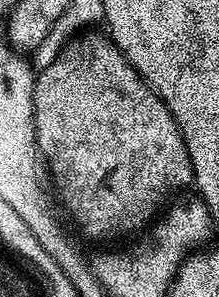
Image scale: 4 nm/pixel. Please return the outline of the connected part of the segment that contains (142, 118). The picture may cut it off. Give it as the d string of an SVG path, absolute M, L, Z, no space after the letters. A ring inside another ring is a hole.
M92 34L89 38L82 39L81 42L73 41L71 44L65 45L57 59L45 71L35 75L32 84L32 99L34 100L36 148L39 157L43 161L44 158L48 161L48 170L52 173L56 194L60 197L61 204L68 209L69 216L80 225L81 232L88 238L124 238L127 234L135 235L137 232L143 231L179 195L176 194L179 190L193 185L194 179L188 149L170 108L166 108L166 104L157 96L155 90L128 63L127 56L116 47L116 43L112 41L111 37L103 37L99 38L98 35Z

